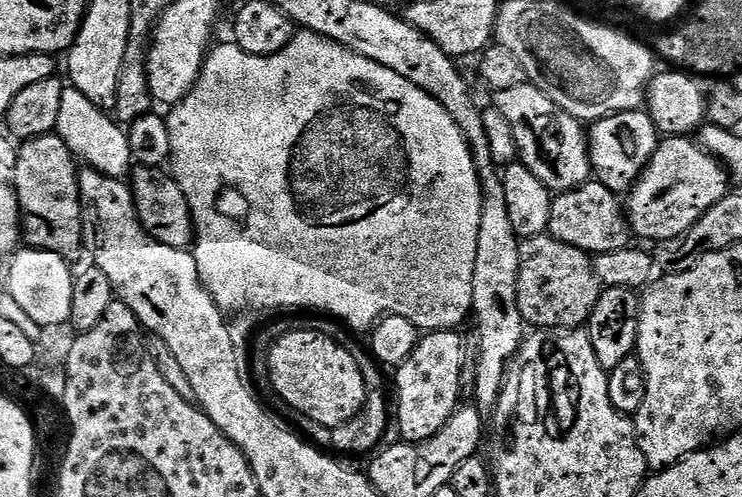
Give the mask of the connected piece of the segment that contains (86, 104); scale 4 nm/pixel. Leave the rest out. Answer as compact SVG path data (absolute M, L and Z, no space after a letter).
M71 86L65 87L62 94L62 107L58 109L55 135L66 142L66 146L81 165L102 174L124 178L133 167L127 131L105 109L94 106L94 102L86 98L86 94Z

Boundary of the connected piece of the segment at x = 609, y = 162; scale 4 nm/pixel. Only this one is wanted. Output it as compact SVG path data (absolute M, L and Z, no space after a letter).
M647 111L619 112L604 116L591 125L587 133L588 160L592 163L592 176L611 192L624 194L640 179L644 167L656 153L658 133Z

